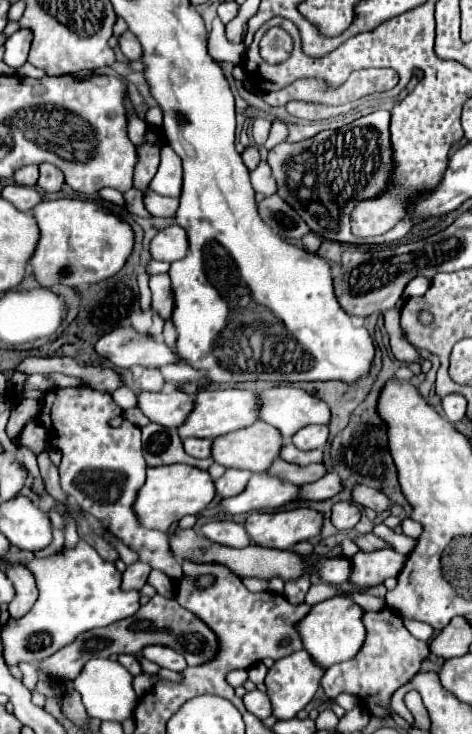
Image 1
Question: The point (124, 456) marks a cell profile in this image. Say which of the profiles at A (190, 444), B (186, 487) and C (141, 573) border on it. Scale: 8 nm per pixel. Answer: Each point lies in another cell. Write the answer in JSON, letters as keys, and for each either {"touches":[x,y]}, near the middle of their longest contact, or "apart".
{"A":"apart","B":{"touches":[135,509]},"C":{"touches":[146,563]}}

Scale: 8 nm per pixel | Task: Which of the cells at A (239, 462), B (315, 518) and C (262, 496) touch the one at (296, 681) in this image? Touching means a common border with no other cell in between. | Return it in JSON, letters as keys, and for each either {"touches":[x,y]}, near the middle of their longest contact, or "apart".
{"A":"apart","B":"apart","C":"apart"}

